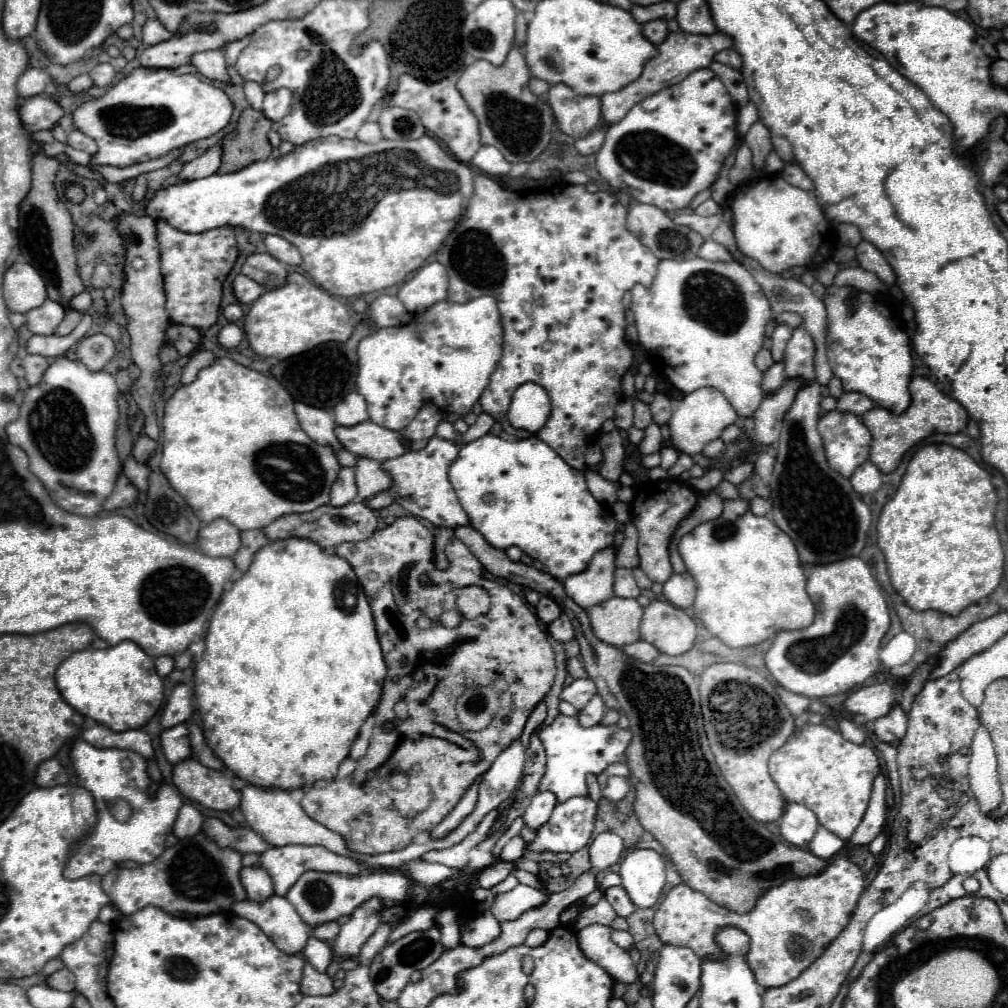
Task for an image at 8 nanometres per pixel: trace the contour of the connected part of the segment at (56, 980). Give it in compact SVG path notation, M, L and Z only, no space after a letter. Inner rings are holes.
M60 969L56 973L52 973L48 977L48 985L52 989L60 989L60 991L72 991L74 989L74 977L70 969Z

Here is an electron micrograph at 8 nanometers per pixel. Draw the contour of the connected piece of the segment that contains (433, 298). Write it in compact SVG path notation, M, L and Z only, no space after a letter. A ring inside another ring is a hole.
M438 261L420 267L400 289L398 297L410 313L422 313L448 297L448 273Z

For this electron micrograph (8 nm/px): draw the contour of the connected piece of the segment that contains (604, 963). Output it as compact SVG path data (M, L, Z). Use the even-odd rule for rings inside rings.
M588 925L578 931L578 943L584 955L590 957L600 967L604 967L616 981L622 981L624 985L632 985L640 979L628 951L620 949L610 939L610 927Z

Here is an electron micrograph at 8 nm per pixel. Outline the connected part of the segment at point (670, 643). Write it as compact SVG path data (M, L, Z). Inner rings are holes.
M652 601L644 609L644 617L640 623L640 637L644 641L656 645L656 649L660 649L660 653L664 653L664 655L682 655L696 641L696 623L686 611L676 609L668 601Z

